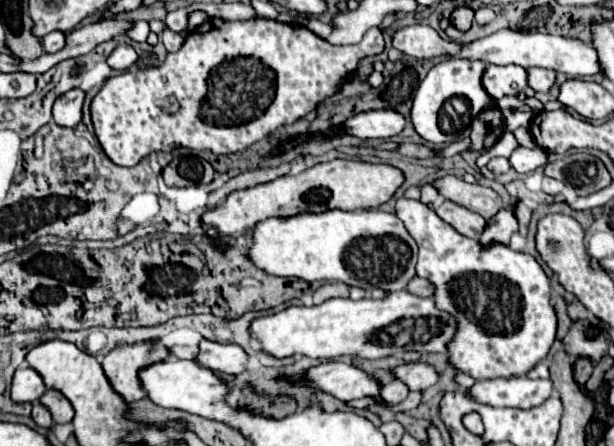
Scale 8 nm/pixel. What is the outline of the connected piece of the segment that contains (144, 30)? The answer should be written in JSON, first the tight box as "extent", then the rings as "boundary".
{"extent":[129,22,149,42],"boundary":[[[135,22],[135,26],[131,26],[129,30],[129,38],[135,42],[145,42],[149,36],[149,24],[147,22]]]}

